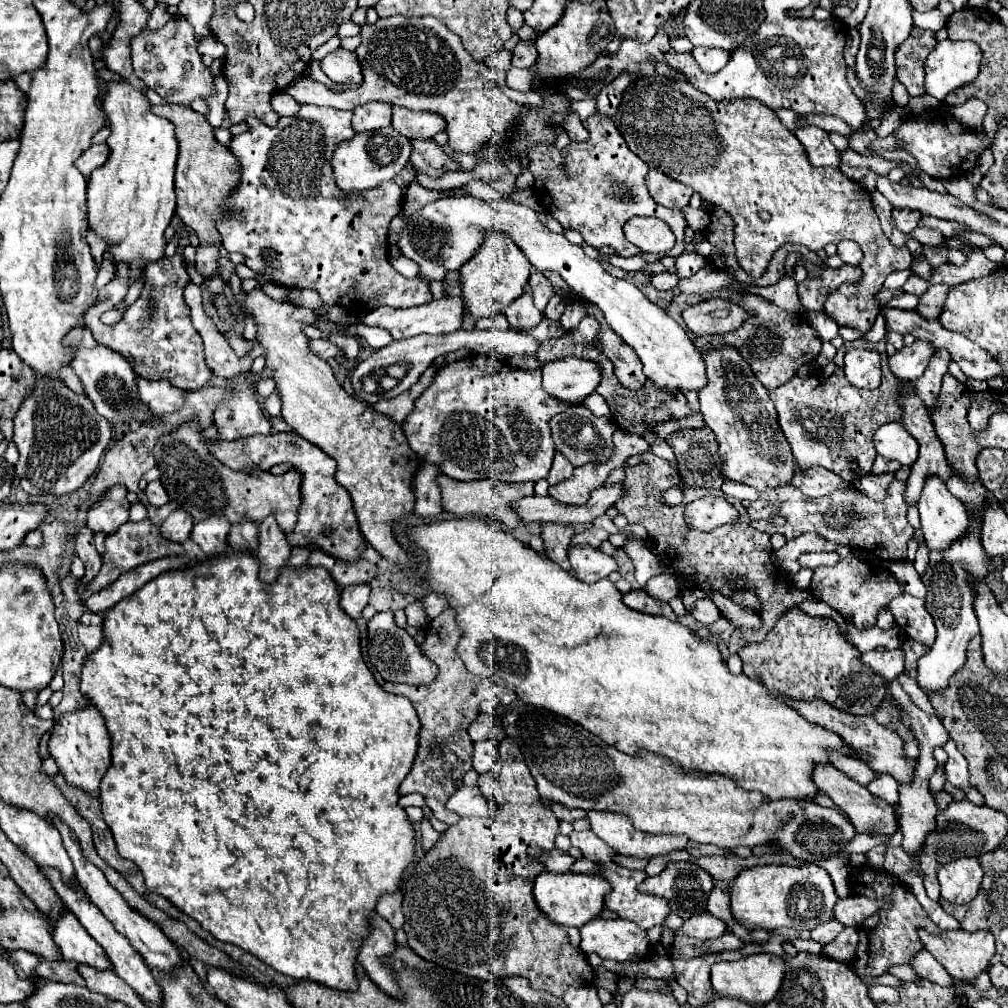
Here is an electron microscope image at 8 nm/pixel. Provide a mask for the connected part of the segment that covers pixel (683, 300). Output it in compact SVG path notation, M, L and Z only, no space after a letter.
M679 293L679 295L675 295L673 297L673 301L675 301L675 307L671 307L671 317L679 323L679 319L675 317L677 313L679 313L679 317L681 317L681 313L683 313L683 309L687 309L689 305L695 305L697 301L703 301L703 299L707 299L709 295L685 295L685 293Z

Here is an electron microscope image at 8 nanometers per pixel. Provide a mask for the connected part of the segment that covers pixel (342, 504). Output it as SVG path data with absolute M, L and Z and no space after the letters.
M273 433L273 435L259 435L249 437L247 441L217 441L213 447L215 457L223 461L227 467L235 471L247 471L251 467L259 467L263 471L271 469L279 463L289 463L293 469L301 473L301 507L297 515L297 525L285 537L291 547L311 547L321 549L327 555L353 563L359 561L363 551L367 549L367 541L363 539L357 523L357 515L353 511L353 501L345 487L335 481L337 461L323 453L319 447L309 443L307 439L299 437L297 433Z

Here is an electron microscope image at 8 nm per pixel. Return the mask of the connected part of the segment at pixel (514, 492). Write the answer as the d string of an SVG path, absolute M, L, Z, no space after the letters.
M447 475L439 477L439 485L441 485L441 495L443 495L443 509L465 517L465 515L483 515L489 517L493 521L503 523L507 529L515 529L519 525L523 525L525 521L515 513L513 503L533 495L533 485L531 481L525 483L503 483L503 481L491 481L491 479L479 479L479 481L455 481Z

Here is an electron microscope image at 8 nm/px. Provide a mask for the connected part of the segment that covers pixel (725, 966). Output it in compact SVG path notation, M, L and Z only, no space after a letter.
M755 953L755 955L741 957L739 961L715 963L713 969L711 969L711 983L713 983L713 989L723 997L741 999L741 1001L751 1003L751 1005L755 1005L755 1003L765 1005L781 989L783 975L785 975L783 957L777 957L777 955L771 955L771 953Z

